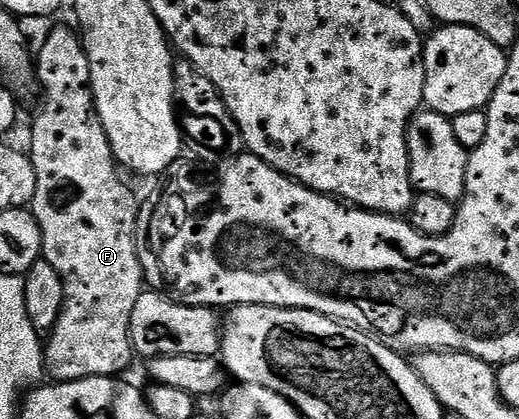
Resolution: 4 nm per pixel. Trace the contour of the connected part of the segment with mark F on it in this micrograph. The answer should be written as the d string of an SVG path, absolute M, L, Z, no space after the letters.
M61 25L58 29L53 29L45 37L45 42L41 45L41 50L35 53L35 68L37 71L37 83L41 93L41 106L37 109L37 114L33 117L33 130L29 133L29 149L27 156L35 167L35 195L31 202L31 212L33 218L39 223L41 228L41 251L43 259L59 271L59 279L63 279L63 311L55 323L52 333L48 334L44 342L45 368L48 376L54 382L78 381L84 377L117 377L135 358L133 340L129 332L131 331L131 311L135 311L135 303L139 303L139 295L143 291L143 274L141 271L141 261L137 257L137 236L139 233L139 217L137 221L137 197L121 182L122 174L119 166L113 160L111 143L107 139L107 131L103 131L103 123L97 114L97 108L93 102L93 90L91 89L91 63L87 59L87 51L82 43L76 28Z

